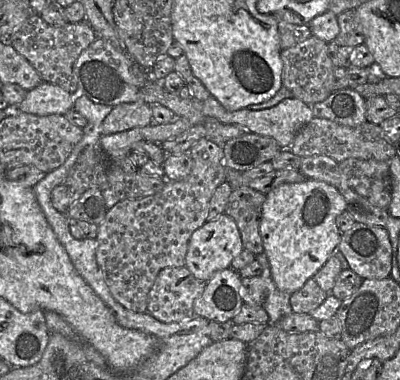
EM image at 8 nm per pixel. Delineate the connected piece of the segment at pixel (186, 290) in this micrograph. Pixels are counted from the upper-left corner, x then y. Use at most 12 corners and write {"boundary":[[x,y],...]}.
{"boundary":[[186,266],[164,268],[147,312],[163,323],[189,320],[206,285]]}

